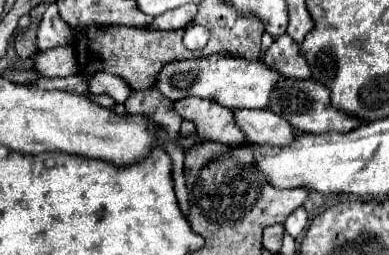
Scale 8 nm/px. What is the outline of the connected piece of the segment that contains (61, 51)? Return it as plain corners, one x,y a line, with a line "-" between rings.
54,47
48,51
40,51
36,55
34,67
44,77
68,77
78,73
78,57
76,49
66,47

